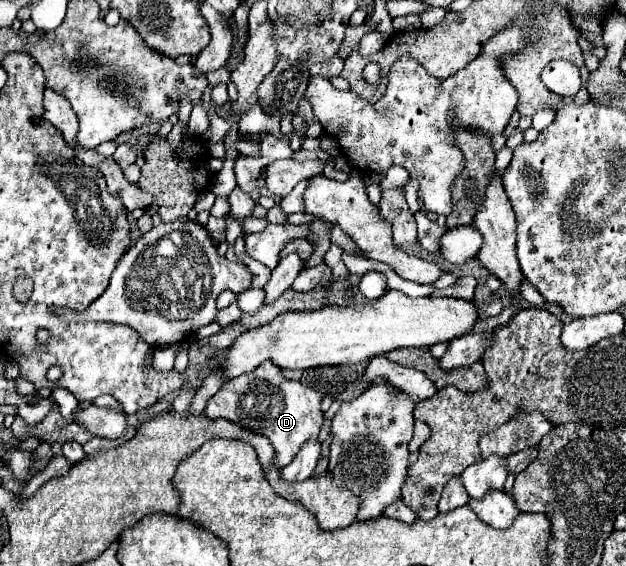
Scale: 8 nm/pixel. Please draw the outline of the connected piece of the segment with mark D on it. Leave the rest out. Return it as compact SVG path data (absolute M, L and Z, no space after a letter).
M264 361L254 371L226 381L208 401L204 415L208 419L228 419L248 431L268 437L274 447L276 467L286 467L304 443L318 437L324 421L320 403L322 395L316 389L302 385L300 381L286 379L280 367L276 367L272 361Z

